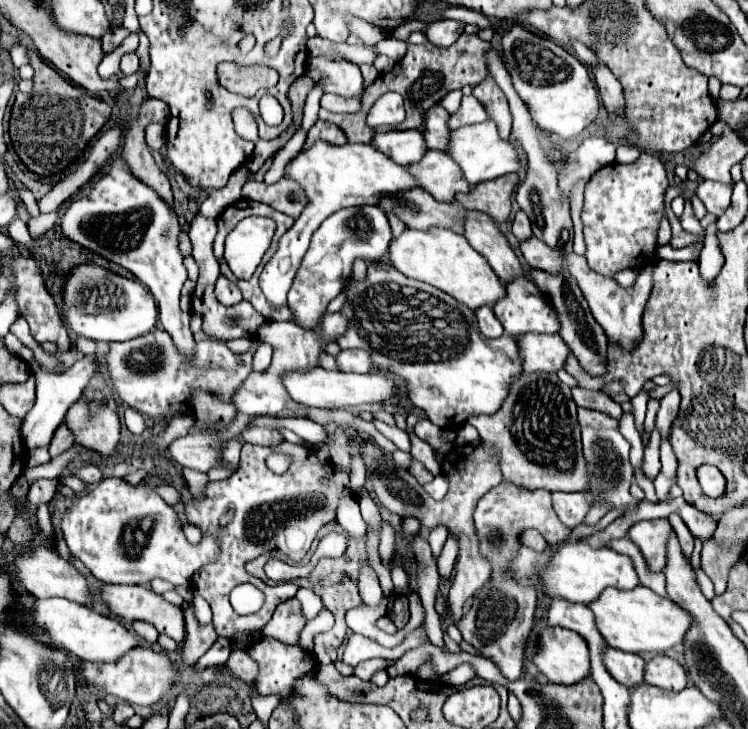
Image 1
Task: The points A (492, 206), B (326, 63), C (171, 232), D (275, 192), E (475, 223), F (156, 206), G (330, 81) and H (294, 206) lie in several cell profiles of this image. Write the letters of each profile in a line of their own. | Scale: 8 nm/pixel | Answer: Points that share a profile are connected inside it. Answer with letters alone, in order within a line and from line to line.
A
B G
C F
D H
E

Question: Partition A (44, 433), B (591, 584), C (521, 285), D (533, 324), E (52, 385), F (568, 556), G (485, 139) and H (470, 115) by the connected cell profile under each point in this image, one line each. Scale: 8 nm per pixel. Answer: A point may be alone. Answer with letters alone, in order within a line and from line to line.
A E
B F
C D
G
H

